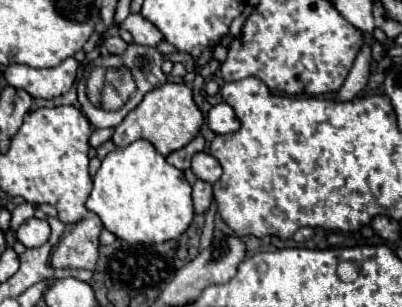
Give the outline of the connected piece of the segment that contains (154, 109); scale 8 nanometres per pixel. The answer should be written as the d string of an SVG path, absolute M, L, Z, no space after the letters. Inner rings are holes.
M167 82L161 88L155 88L143 96L143 100L115 128L115 134L111 140L123 148L143 138L143 140L149 140L157 148L157 152L167 156L187 146L199 134L201 124L203 124L203 114L193 100L193 90L187 84Z

